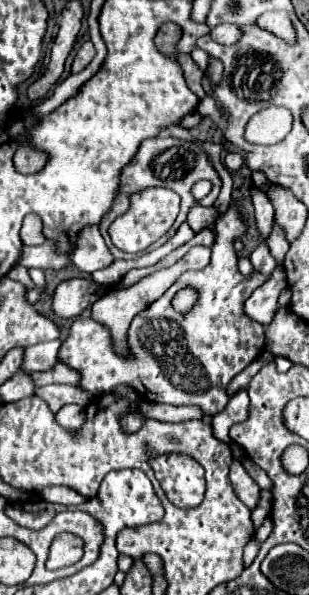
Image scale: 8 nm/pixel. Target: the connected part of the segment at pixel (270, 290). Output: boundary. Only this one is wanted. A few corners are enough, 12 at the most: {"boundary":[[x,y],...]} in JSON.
{"boundary":[[278,266],[246,300],[248,318],[268,326],[286,276]]}

